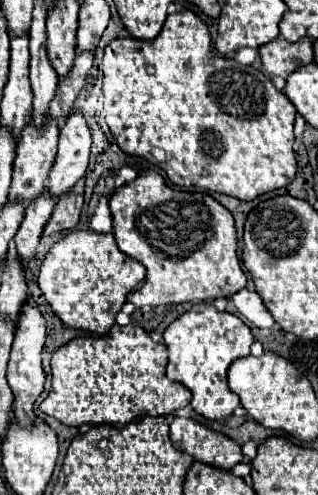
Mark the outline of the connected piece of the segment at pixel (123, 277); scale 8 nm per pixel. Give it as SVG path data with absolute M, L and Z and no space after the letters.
M73 230L63 236L45 256L39 270L39 288L53 312L69 328L105 336L115 324L115 314L125 304L127 294L145 280L145 268L119 252L113 234Z

